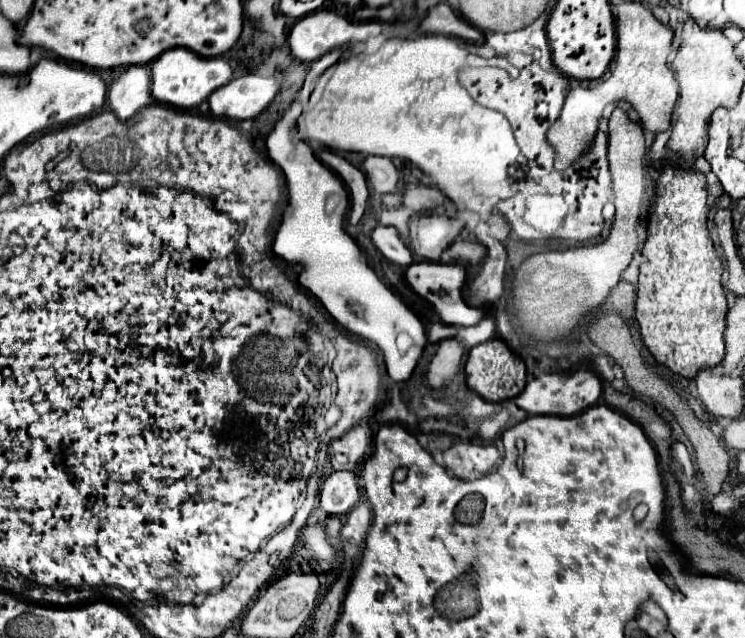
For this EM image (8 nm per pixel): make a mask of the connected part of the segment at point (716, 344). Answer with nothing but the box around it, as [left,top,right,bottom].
[636,167,726,379]

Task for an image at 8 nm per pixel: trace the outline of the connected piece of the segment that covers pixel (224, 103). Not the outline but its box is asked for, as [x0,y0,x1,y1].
[208,73,280,121]

